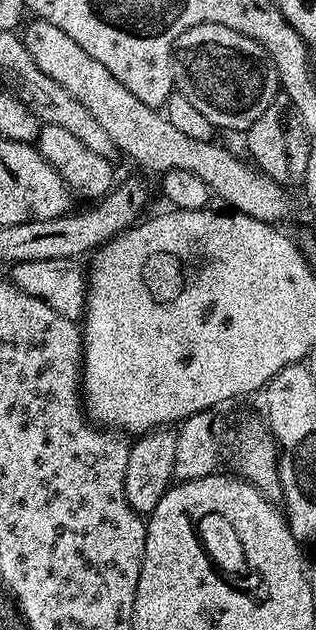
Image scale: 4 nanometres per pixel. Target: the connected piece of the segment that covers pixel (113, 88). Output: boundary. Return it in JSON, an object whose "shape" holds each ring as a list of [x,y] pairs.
{"shape":[[[33,18],[31,22],[28,28],[27,26],[23,28],[22,38],[30,57],[34,57],[34,65],[38,65],[38,69],[42,69],[46,77],[54,77],[54,81],[58,81],[58,85],[62,85],[66,93],[78,97],[78,101],[82,101],[82,105],[90,109],[91,115],[102,124],[102,129],[110,133],[110,141],[114,141],[116,150],[121,156],[129,155],[138,166],[145,167],[148,171],[156,171],[155,173],[163,173],[170,169],[186,169],[186,173],[194,173],[194,177],[202,177],[202,181],[215,198],[217,195],[222,202],[229,203],[224,205],[231,208],[233,212],[246,217],[254,217],[258,221],[273,225],[283,224],[283,219],[291,217],[292,199],[288,196],[291,194],[286,188],[263,175],[261,171],[257,171],[251,162],[243,158],[235,159],[226,148],[219,147],[216,141],[212,139],[194,141],[194,137],[185,137],[175,125],[170,125],[163,110],[138,101],[138,97],[134,97],[134,93],[130,93],[130,89],[126,89],[126,85],[122,85],[122,81],[118,81],[118,77],[114,77],[114,73],[110,73],[106,65],[94,61],[94,57],[90,57],[90,53],[86,53],[86,49],[82,49],[82,45],[78,45],[74,37],[62,33],[58,25],[50,25],[50,21],[37,18]]]}

